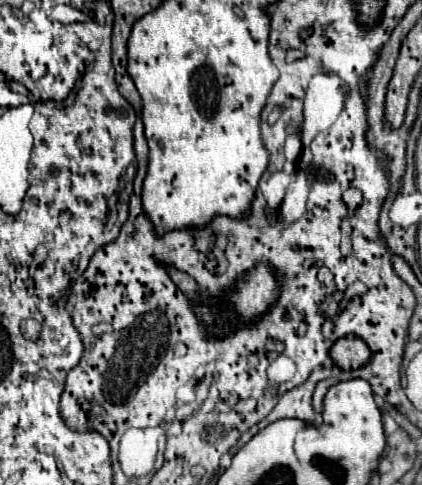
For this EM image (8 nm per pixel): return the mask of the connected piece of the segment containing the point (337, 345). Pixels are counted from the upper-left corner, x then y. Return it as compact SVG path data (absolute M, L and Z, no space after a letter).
M356 336L340 338L332 344L330 358L342 370L356 370L370 360L370 348L364 344L364 340Z

